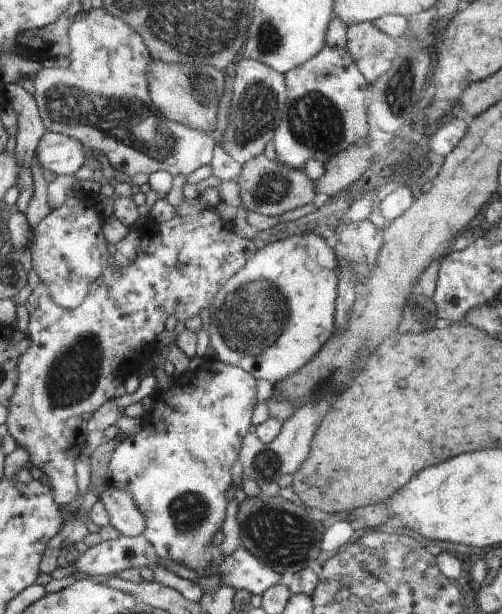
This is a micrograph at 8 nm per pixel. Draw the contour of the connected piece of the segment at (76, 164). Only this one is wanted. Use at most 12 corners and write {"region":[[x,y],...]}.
{"region":[[51,131],[36,156],[43,171],[77,175],[86,157],[80,141]]}

